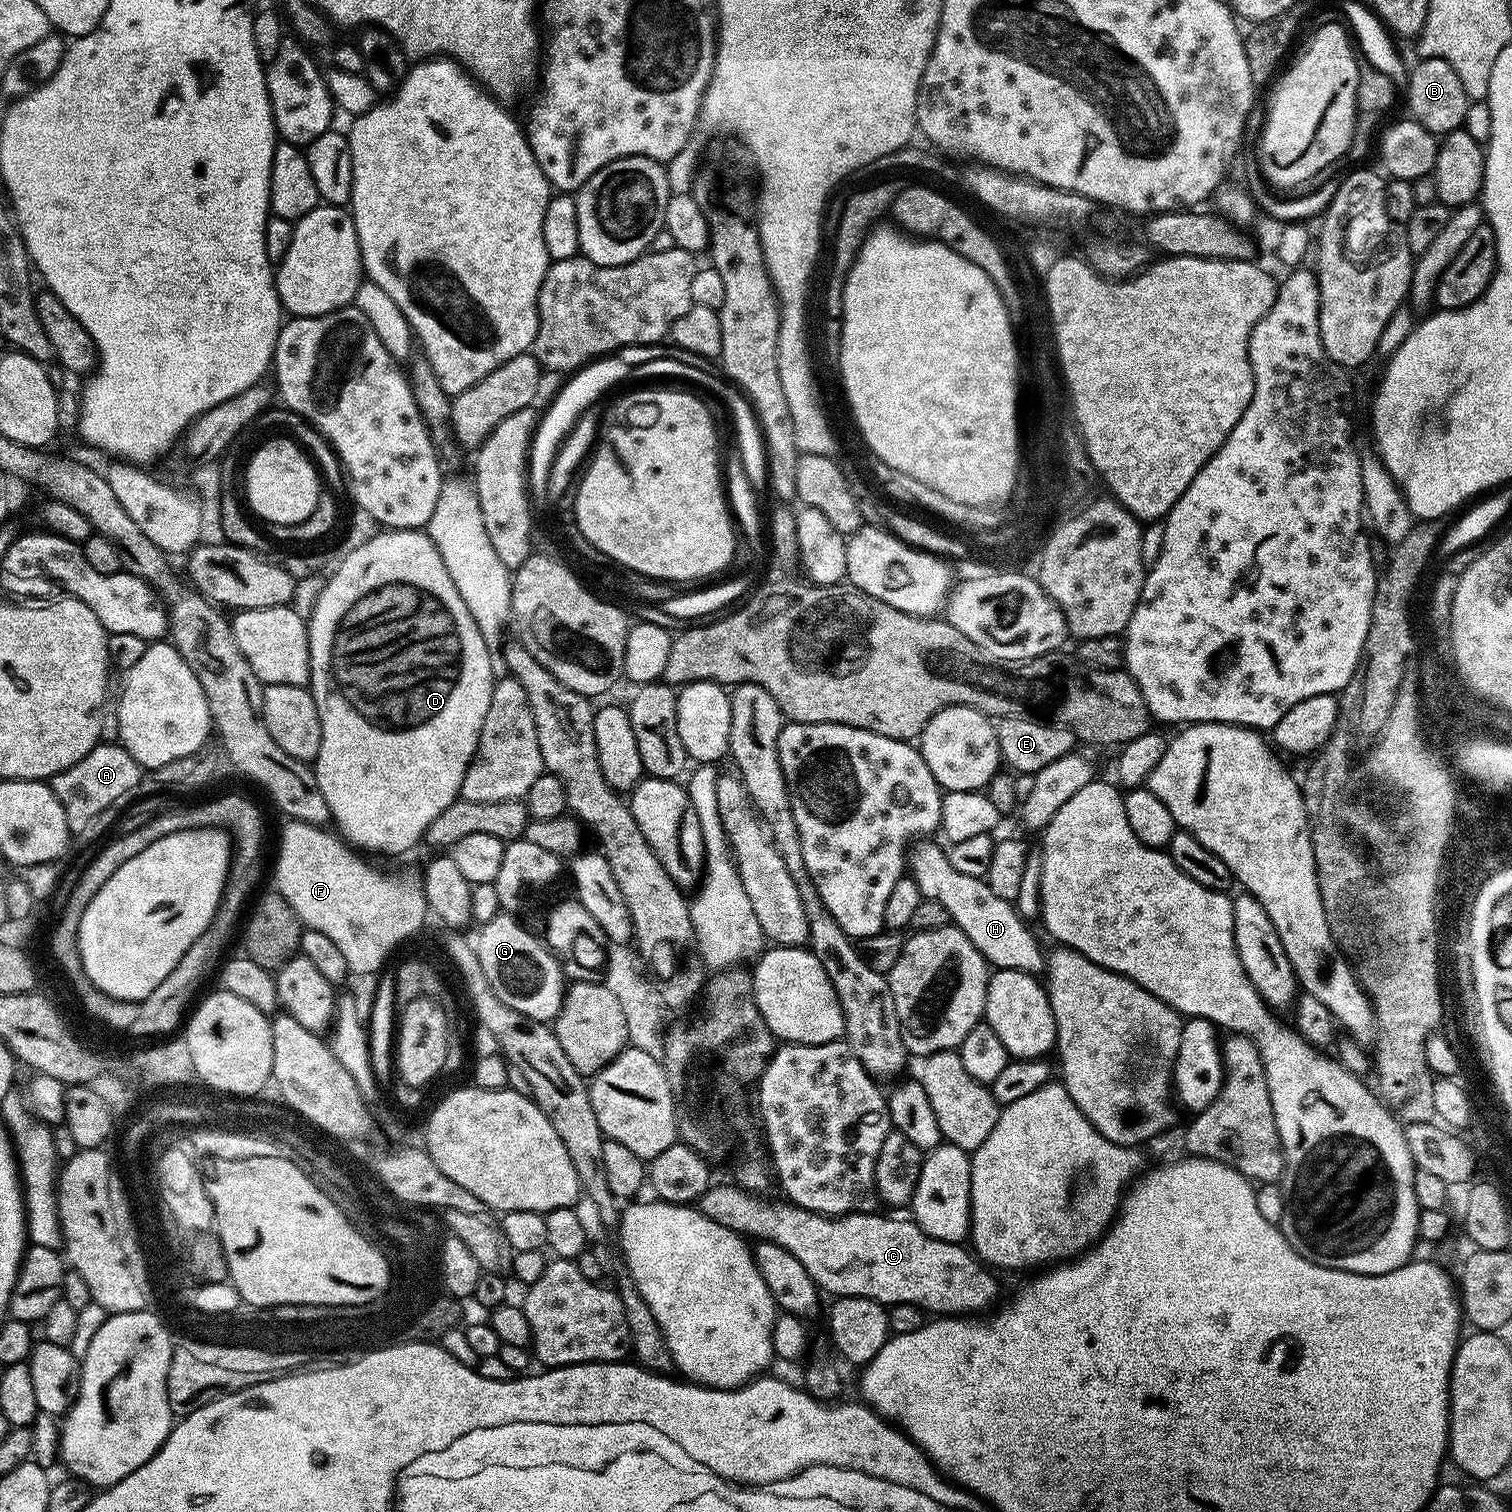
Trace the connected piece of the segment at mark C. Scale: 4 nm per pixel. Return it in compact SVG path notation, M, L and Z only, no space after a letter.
M716 1182L701 1194L698 1207L702 1214L706 1214L706 1218L710 1218L710 1222L718 1222L718 1226L726 1226L726 1230L734 1230L745 1238L756 1236L757 1241L769 1240L782 1246L782 1250L790 1250L790 1254L794 1254L794 1258L806 1266L806 1274L821 1293L828 1295L829 1292L832 1298L857 1296L876 1300L885 1306L913 1304L916 1308L936 1312L932 1314L940 1318L964 1318L969 1314L987 1313L1000 1296L1000 1284L991 1276L993 1273L969 1249L968 1253L963 1243L951 1244L930 1238L930 1234L922 1231L911 1218L895 1220L892 1216L880 1216L877 1211L823 1216L791 1202L779 1204L776 1200L764 1199L768 1198L747 1192L734 1182Z

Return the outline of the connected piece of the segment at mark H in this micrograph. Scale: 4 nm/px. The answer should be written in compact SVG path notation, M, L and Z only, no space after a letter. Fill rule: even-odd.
M920 842L911 849L906 864L914 882L918 882L921 897L940 903L946 910L949 921L963 930L966 938L982 953L993 969L1009 968L1019 972L1040 974L1046 968L1046 952L1040 949L1036 936L1024 928L1026 921L1019 915L1011 900L998 898L990 890L987 879L970 878L950 866L947 851L932 842ZM917 847L917 848L916 848Z

